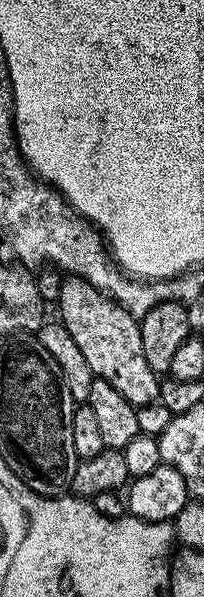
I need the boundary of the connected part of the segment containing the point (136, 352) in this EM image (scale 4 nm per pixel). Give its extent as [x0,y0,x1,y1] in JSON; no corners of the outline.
[58,275,161,407]

